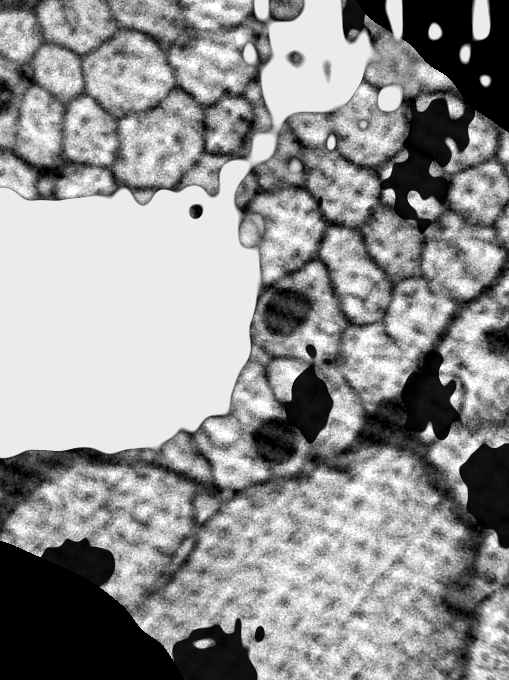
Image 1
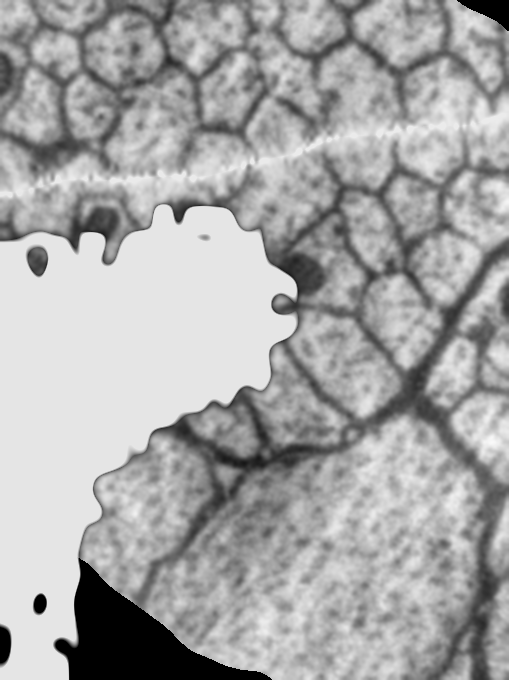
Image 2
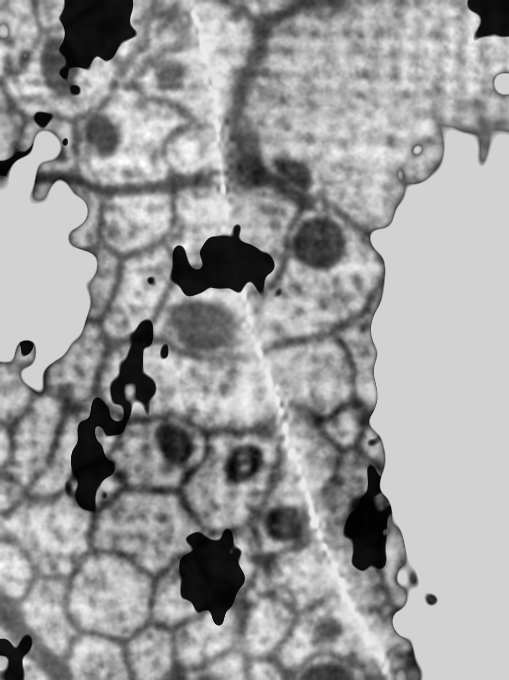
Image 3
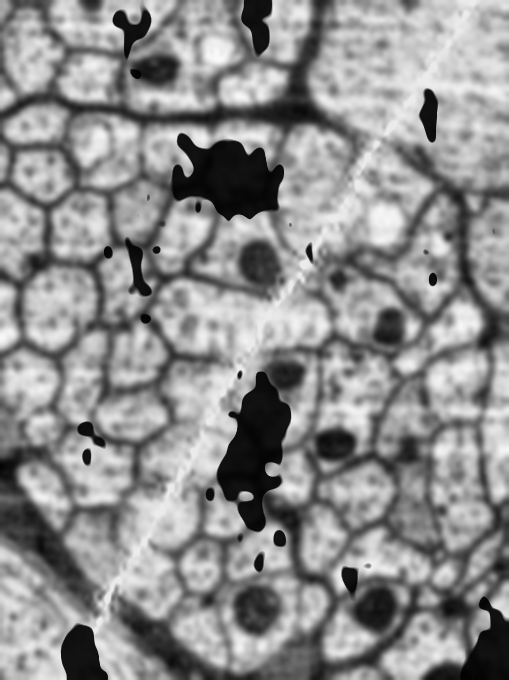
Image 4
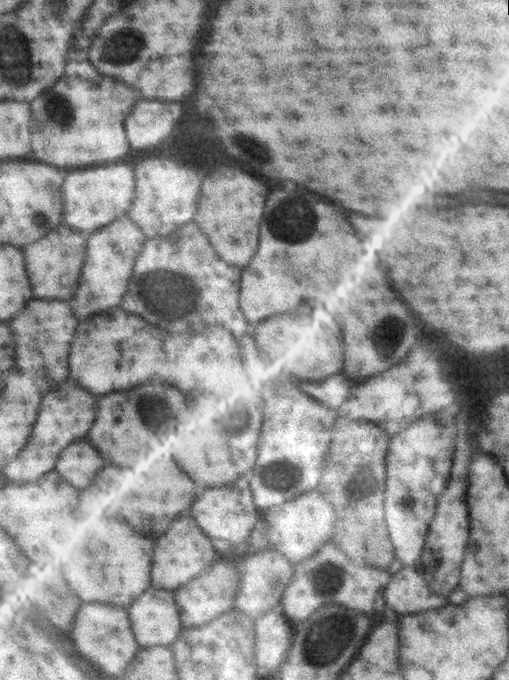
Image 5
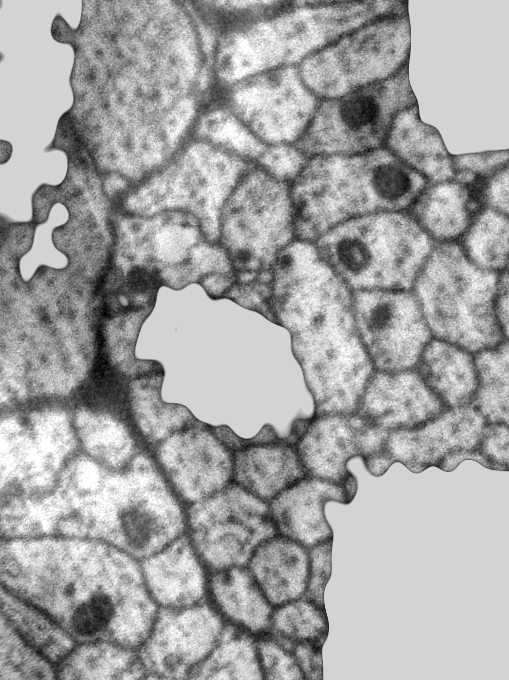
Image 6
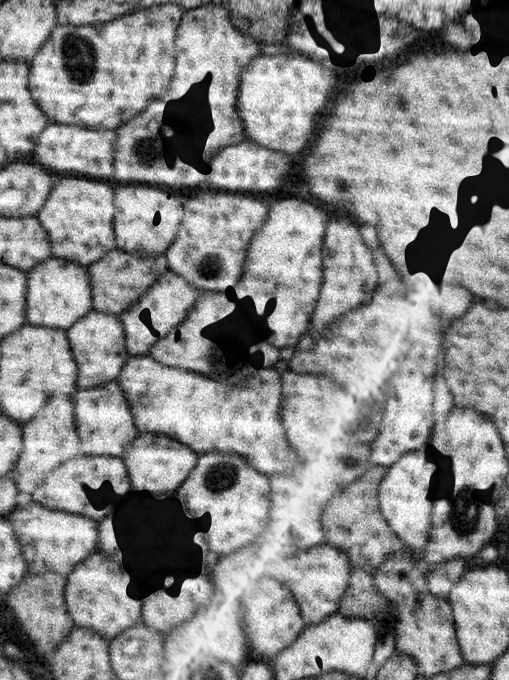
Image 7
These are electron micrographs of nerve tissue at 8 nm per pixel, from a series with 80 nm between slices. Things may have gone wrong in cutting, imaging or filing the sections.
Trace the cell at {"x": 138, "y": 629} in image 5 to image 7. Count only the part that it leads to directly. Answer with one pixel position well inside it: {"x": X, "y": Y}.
{"x": 136, "y": 654}

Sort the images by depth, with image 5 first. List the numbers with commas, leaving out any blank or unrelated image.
5, 3, 1, 6, 4, 2, 7

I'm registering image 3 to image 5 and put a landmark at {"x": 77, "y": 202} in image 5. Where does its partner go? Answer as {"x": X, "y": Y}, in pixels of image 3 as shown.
{"x": 112, "y": 226}

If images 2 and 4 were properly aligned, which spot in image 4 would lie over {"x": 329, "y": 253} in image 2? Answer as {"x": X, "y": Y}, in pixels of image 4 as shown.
{"x": 228, "y": 253}

